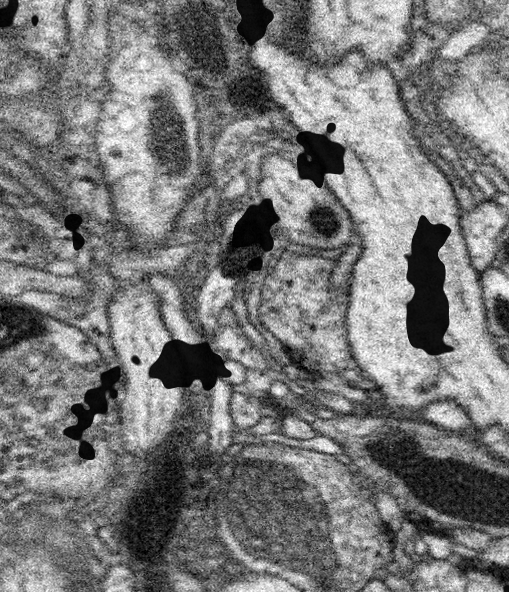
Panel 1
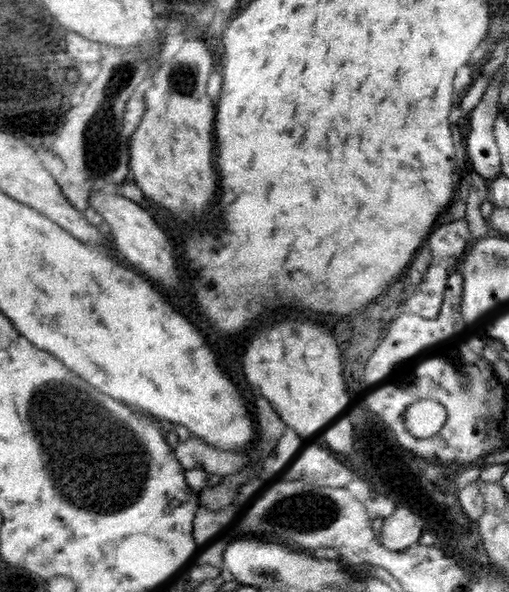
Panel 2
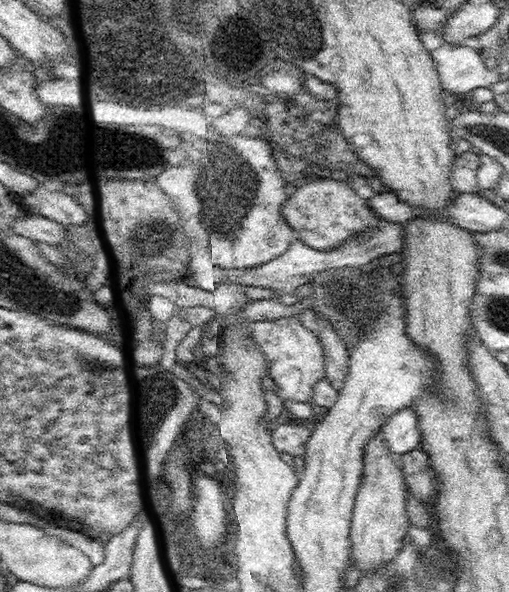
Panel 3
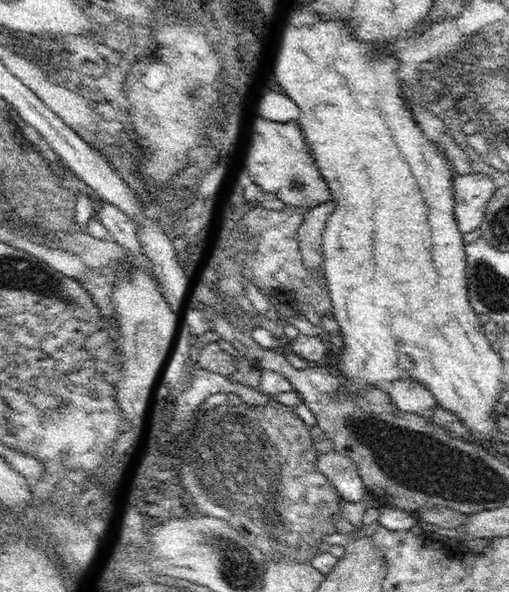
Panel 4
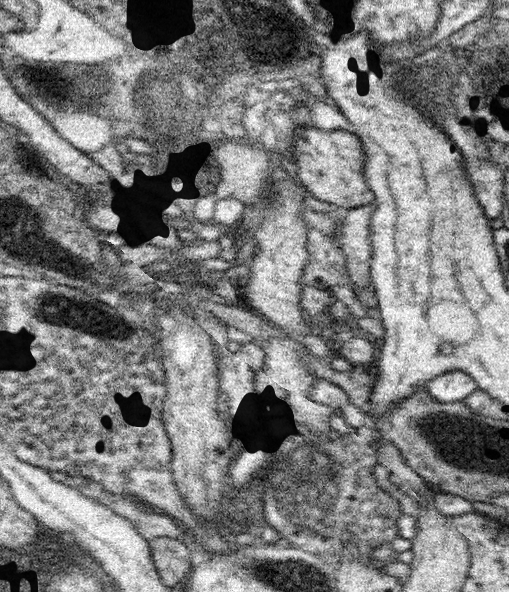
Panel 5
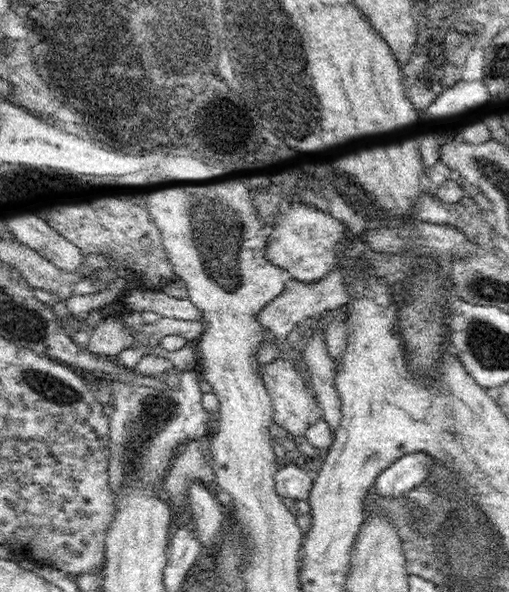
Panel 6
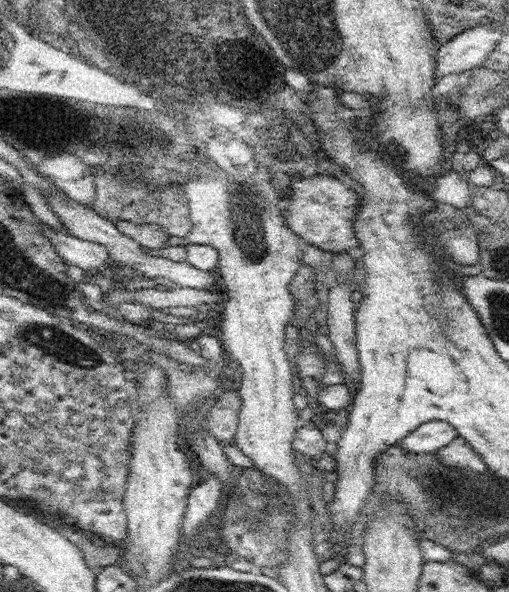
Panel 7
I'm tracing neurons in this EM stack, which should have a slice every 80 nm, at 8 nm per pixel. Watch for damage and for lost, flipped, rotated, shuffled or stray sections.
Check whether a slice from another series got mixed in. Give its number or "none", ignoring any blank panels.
2

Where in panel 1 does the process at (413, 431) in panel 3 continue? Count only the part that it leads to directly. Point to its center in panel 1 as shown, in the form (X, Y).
(445, 414)

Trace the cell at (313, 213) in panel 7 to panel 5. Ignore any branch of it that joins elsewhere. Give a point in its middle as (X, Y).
(330, 163)

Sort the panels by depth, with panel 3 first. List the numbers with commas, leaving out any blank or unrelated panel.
3, 6, 7, 5, 4, 1

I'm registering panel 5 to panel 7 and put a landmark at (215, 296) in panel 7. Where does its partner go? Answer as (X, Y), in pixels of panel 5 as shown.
(236, 249)

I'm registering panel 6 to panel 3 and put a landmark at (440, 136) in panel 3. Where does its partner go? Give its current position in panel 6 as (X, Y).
(419, 163)

